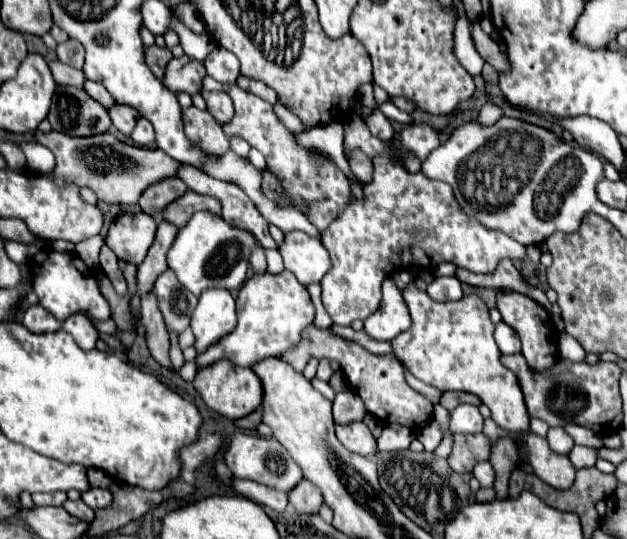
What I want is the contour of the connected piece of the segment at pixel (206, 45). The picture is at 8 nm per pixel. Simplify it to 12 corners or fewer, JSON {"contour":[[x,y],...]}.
{"contour":[[176,16],[172,28],[184,54],[206,60],[214,50],[212,38],[192,34]]}

